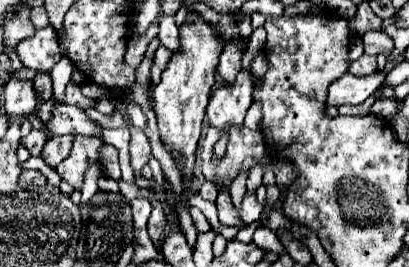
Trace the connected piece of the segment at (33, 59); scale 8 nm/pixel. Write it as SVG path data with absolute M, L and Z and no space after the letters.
M53 26L39 28L31 38L25 38L17 46L17 56L21 58L23 66L49 72L61 58L61 46Z

